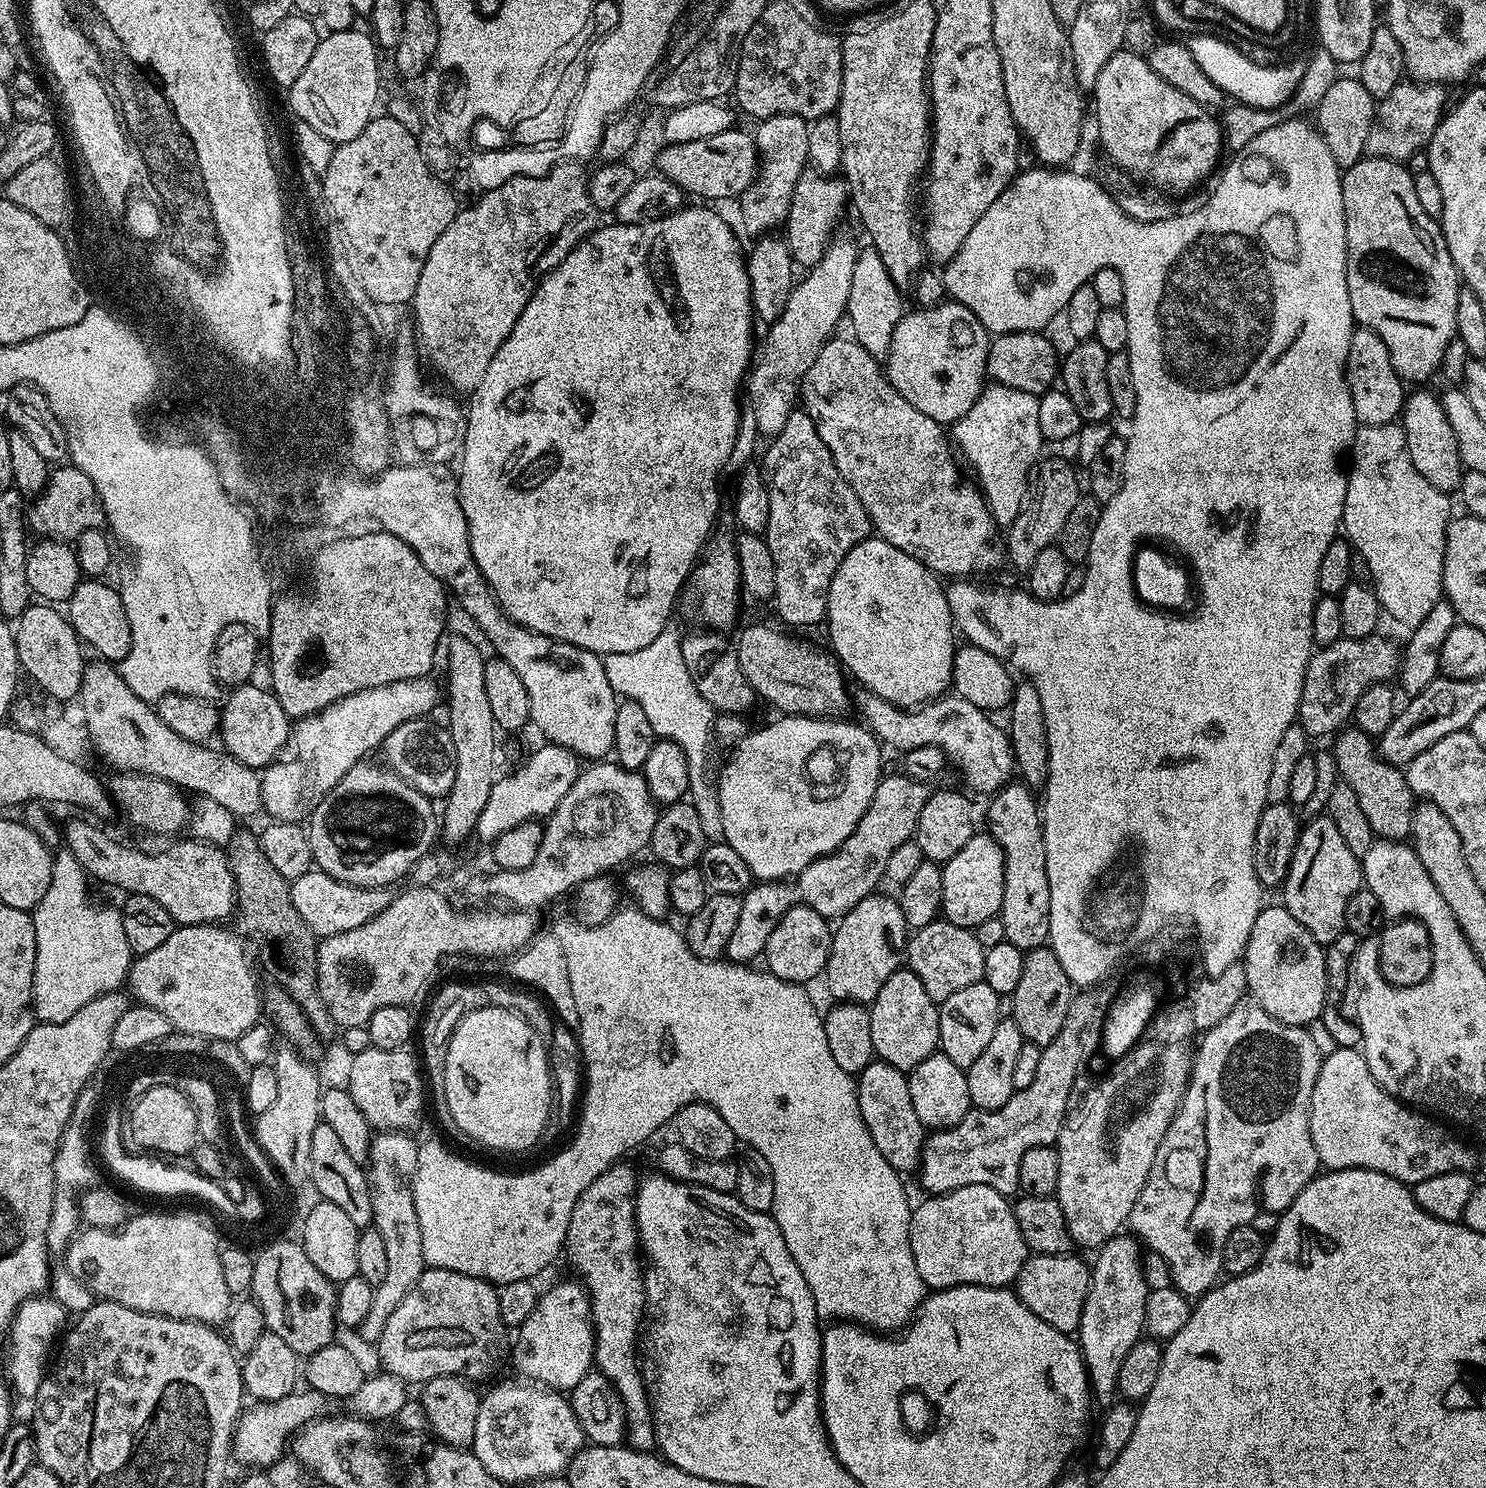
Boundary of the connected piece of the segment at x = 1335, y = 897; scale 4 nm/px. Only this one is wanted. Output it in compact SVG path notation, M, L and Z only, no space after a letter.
M1321 814L1307 823L1301 827L1294 858L1282 885L1282 904L1321 946L1327 946L1346 930L1346 902L1350 902L1350 894L1362 887L1362 864L1350 846L1346 846L1346 838L1338 834L1338 826L1329 816Z

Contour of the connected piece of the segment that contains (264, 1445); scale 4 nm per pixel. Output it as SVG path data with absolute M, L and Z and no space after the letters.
M297 1390L286 1398L278 1398L269 1404L253 1403L236 1421L236 1432L232 1436L232 1456L240 1464L249 1464L252 1470L264 1470L279 1458L289 1447L290 1441L305 1424L319 1420L325 1415L326 1397L311 1390Z

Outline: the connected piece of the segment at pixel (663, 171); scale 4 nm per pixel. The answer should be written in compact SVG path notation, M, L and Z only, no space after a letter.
M733 126L710 138L698 138L694 142L668 144L660 152L656 164L659 175L674 182L689 197L701 196L701 201L735 201L752 185L758 171L758 153L751 131L739 132Z

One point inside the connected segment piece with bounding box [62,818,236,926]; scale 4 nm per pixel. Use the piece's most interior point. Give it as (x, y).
(194, 880)

